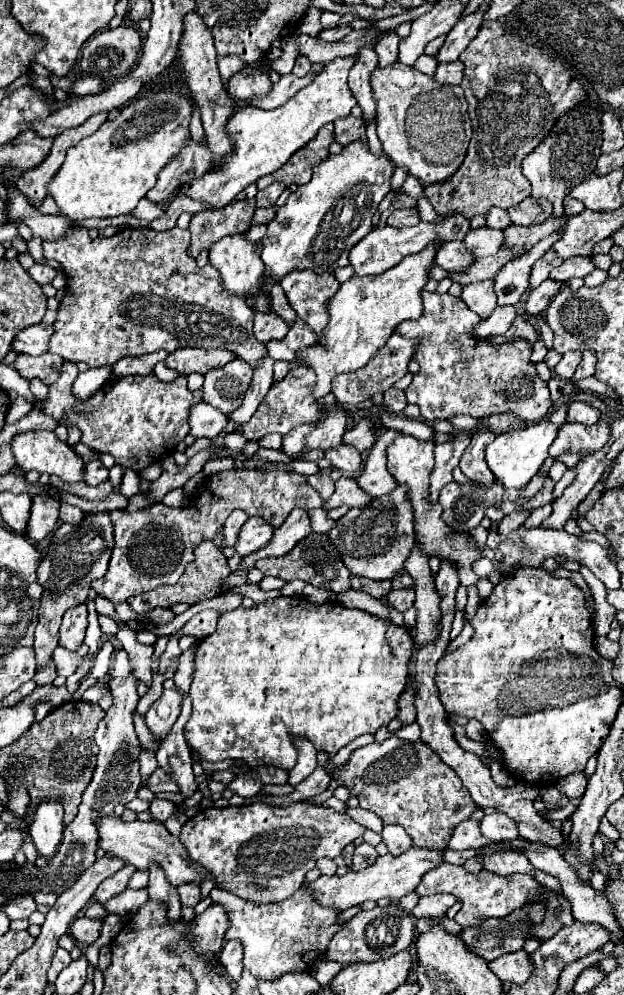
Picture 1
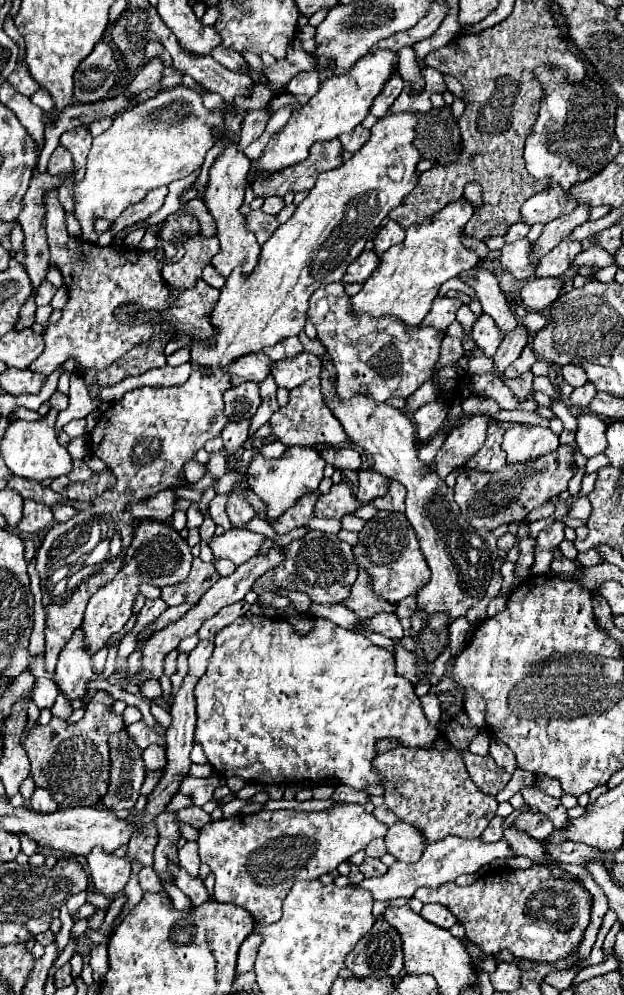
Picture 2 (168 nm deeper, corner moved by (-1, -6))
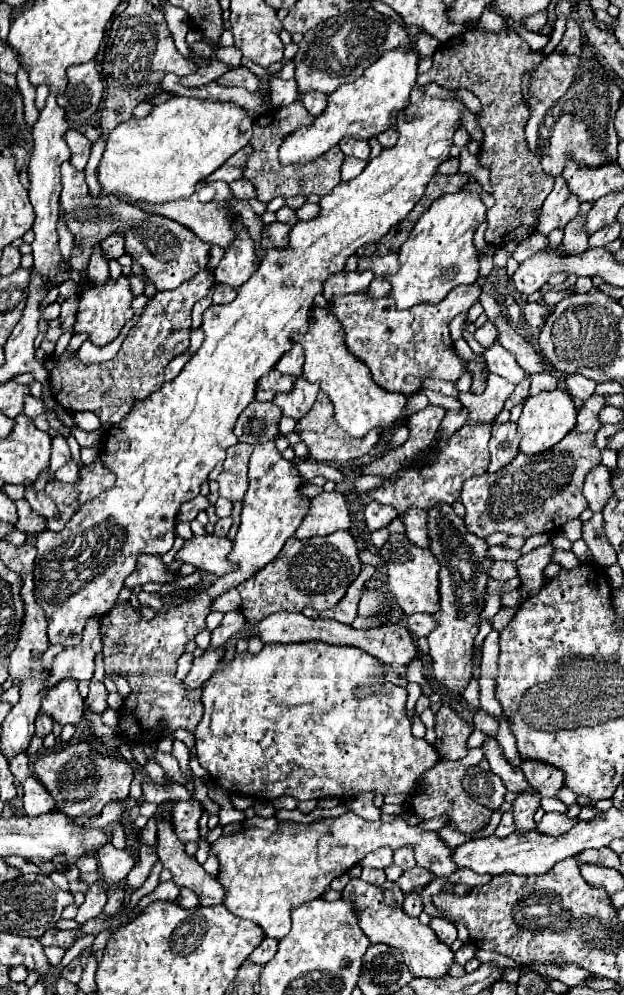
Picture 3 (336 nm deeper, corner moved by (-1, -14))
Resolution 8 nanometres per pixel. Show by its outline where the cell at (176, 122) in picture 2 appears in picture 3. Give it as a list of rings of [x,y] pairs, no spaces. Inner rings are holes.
[[[178,98],[154,106],[146,118],[118,124],[98,166],[102,196],[140,198],[150,204],[190,198],[194,186],[218,170],[252,138],[252,120],[246,110],[220,100]]]

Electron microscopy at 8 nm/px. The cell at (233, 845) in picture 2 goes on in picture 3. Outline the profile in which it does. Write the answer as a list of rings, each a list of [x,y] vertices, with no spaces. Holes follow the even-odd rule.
[[[354,812],[338,818],[324,818],[306,826],[282,822],[278,832],[242,828],[240,832],[214,842],[210,854],[220,858],[222,872],[218,874],[218,882],[226,886],[224,906],[232,914],[256,922],[268,938],[280,940],[290,932],[290,910],[320,898],[336,876],[342,876],[366,854],[384,846],[392,850],[410,846],[416,852],[418,866],[426,868],[436,878],[448,878],[458,870],[452,860],[454,848],[442,842],[438,832],[412,826],[404,818],[392,822],[368,822]]]

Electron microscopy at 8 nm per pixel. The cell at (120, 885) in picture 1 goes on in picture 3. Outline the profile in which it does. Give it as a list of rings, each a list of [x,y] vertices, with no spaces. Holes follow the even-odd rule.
[[[110,842],[98,850],[98,864],[108,884],[122,882],[134,868],[134,858],[126,850],[116,850]]]

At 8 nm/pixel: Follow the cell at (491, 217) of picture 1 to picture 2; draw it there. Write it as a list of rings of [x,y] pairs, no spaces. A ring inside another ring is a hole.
[[[516,222],[516,224],[512,224],[512,226],[508,228],[508,232],[504,234],[504,240],[506,240],[506,242],[516,242],[516,240],[524,238],[524,236],[528,234],[528,230],[530,230],[528,224],[524,224],[524,222]]]

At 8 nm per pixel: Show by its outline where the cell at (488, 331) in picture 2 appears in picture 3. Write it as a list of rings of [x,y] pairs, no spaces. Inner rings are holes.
[[[496,342],[492,348],[484,350],[484,358],[486,358],[486,362],[488,362],[488,370],[490,370],[490,372],[506,378],[506,380],[512,382],[514,386],[520,384],[524,378],[528,378],[528,374],[518,366],[516,358],[514,358],[508,350],[504,350],[498,342]]]

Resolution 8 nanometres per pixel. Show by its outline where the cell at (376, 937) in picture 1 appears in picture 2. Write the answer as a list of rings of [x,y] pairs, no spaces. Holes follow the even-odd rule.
[[[382,916],[374,922],[372,930],[360,938],[354,950],[344,960],[346,968],[358,978],[384,978],[398,976],[404,968],[402,938]]]

